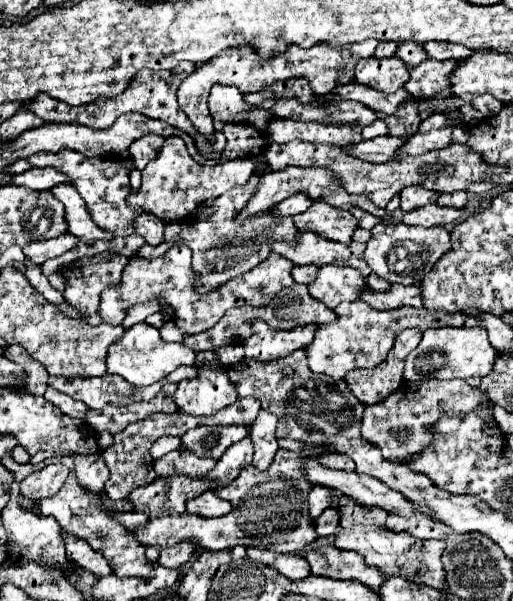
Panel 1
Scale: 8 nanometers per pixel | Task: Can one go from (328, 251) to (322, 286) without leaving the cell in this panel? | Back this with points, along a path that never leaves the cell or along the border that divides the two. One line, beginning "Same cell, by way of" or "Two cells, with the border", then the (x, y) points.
Two cells, with the border (319, 269), (327, 265), (356, 268), (356, 270), (364, 274), (369, 284), (369, 289)

